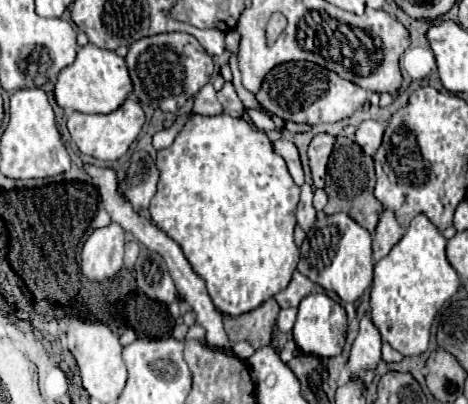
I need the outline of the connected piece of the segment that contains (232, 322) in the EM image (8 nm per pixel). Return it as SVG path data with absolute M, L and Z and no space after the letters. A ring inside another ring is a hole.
M272 298L272 300L266 300L264 304L260 304L256 310L250 310L246 314L240 314L240 316L224 314L222 316L224 328L228 332L230 342L246 340L254 348L268 346L272 340L272 328L278 318L278 312L280 312L280 306ZM270 320L272 320L272 328L270 328Z

